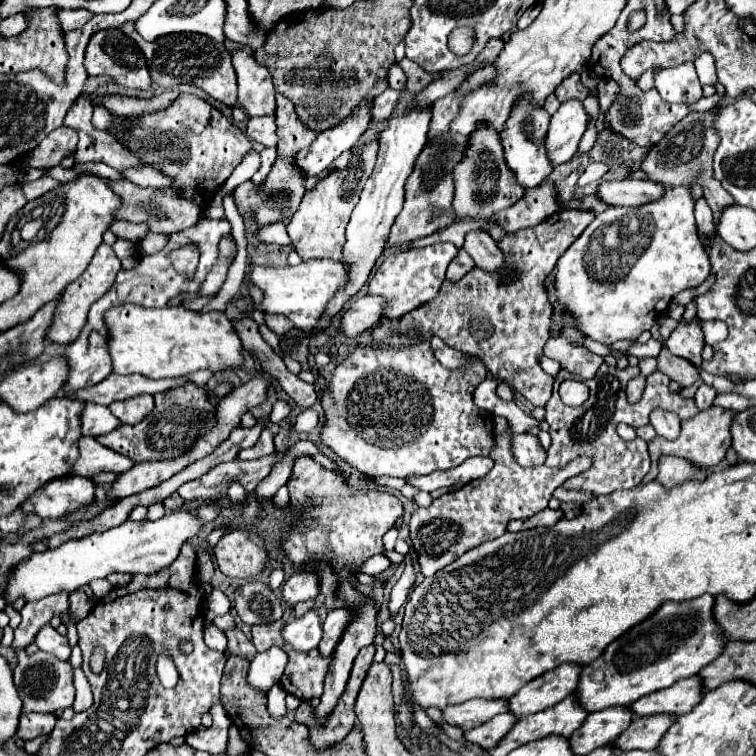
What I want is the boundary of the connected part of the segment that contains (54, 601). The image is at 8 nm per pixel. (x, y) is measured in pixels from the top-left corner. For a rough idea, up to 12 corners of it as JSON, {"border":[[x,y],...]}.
{"border":[[70,593],[28,601],[14,631],[14,649],[26,649],[52,617],[63,620],[71,647],[78,643],[68,611]]}

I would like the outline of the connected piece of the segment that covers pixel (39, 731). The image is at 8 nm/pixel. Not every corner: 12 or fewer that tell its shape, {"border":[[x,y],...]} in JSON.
{"border":[[54,713],[20,715],[16,737],[22,741],[48,735]]}

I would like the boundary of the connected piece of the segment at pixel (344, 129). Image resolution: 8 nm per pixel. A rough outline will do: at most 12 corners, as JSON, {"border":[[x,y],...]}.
{"border":[[372,103],[296,153],[306,179],[320,175],[360,139]]}

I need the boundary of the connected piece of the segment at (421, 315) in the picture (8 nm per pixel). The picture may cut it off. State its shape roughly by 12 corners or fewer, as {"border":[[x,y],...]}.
{"border":[[560,209],[498,241],[504,263],[446,279],[392,331],[480,357],[534,407],[546,279],[594,213]]}

